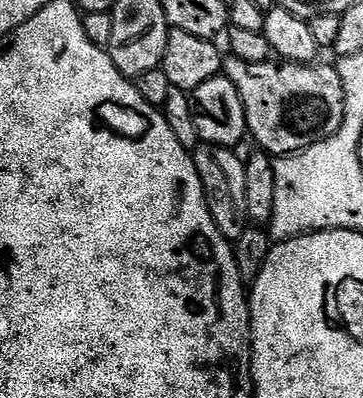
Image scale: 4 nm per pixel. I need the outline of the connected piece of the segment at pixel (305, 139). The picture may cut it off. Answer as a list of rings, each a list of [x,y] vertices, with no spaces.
[[[235,57],[223,60],[223,74],[234,81],[234,89],[238,89],[238,97],[242,97],[242,105],[248,122],[248,135],[256,138],[256,143],[272,157],[297,155],[310,145],[320,143],[338,133],[344,120],[344,90],[339,70],[335,66],[320,67],[306,63],[285,63],[283,61],[267,61],[251,64]]]

